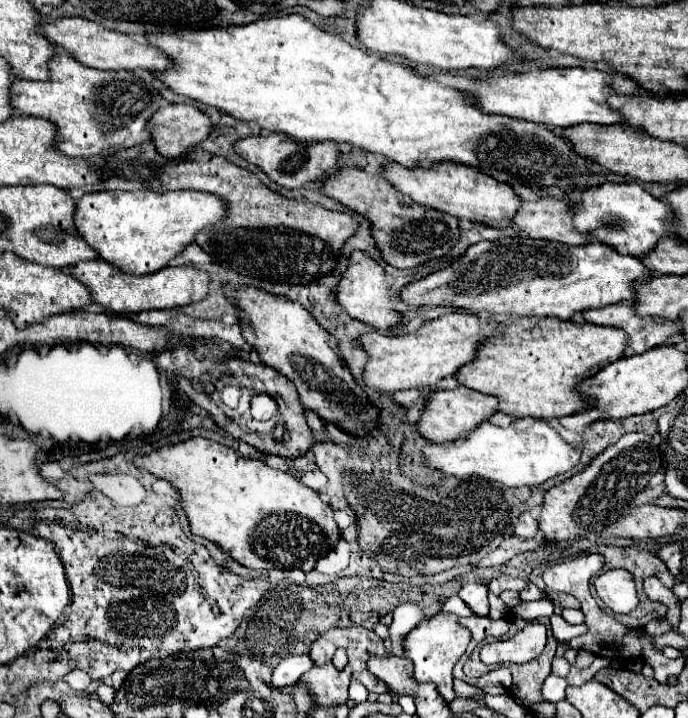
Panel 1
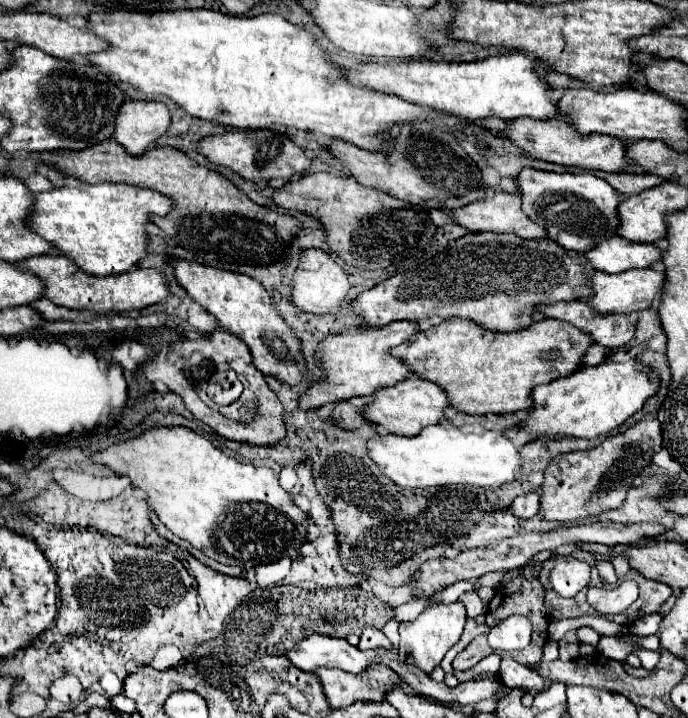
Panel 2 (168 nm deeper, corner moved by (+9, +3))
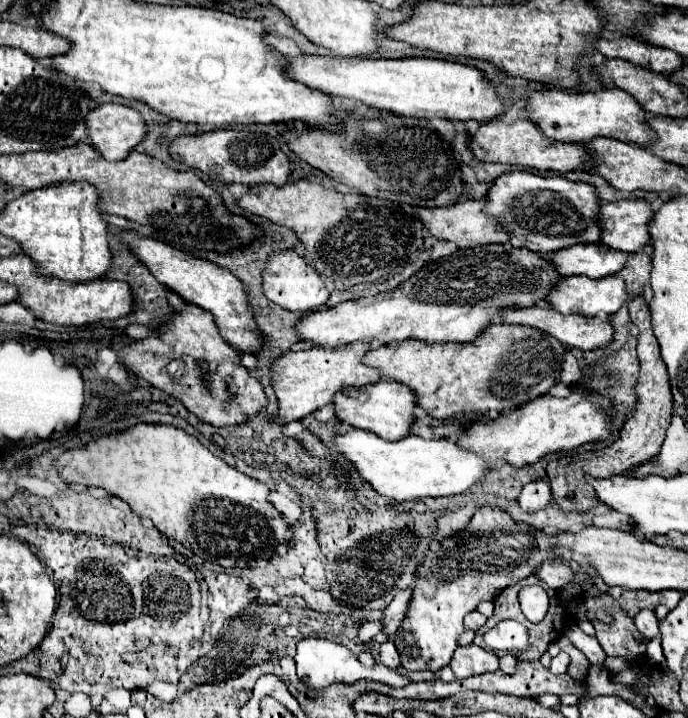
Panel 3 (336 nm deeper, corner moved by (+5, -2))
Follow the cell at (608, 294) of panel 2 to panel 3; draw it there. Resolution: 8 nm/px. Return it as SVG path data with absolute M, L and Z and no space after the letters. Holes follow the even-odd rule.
M572 275L572 277L560 277L560 281L556 281L556 289L552 289L552 293L548 293L546 303L560 311L560 313L578 313L578 315L612 315L620 309L620 305L624 305L628 293L624 289L624 281L616 275L612 277L604 277L604 279L588 279L584 275Z

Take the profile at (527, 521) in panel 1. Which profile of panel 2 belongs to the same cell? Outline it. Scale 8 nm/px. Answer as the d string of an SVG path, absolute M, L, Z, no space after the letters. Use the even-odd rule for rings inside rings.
M536 492L518 496L512 504L512 512L516 514L516 518L532 518L538 512L538 508L540 508L540 502L538 502Z

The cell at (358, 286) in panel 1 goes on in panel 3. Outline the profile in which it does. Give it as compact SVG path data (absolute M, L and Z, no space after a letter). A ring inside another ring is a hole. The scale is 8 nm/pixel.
M276 251L270 253L270 257L266 259L266 269L262 273L262 289L264 295L268 297L268 301L288 309L288 311L316 311L320 309L320 305L324 305L328 301L330 291L324 287L322 279L318 277L318 273L304 263L304 259L300 255L296 255L296 251Z

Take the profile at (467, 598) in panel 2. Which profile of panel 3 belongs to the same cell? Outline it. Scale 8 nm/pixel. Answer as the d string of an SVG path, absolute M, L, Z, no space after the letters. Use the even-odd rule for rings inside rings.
M472 611L472 613L468 613L464 617L464 627L472 629L472 631L478 631L484 623L486 623L486 617L482 613L478 613L478 611Z

